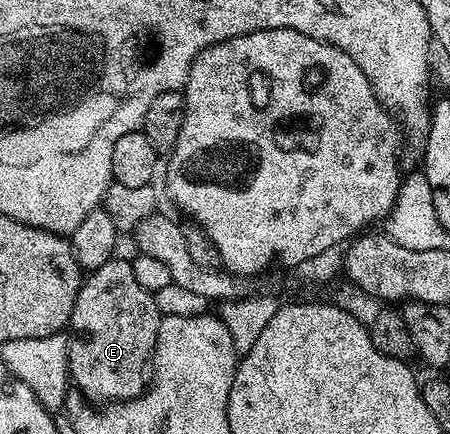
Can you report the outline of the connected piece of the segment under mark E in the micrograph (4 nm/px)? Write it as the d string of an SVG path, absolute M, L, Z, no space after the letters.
M116 256L82 279L69 323L68 368L74 389L91 404L140 398L149 385L160 312L155 295L141 288L125 257Z

